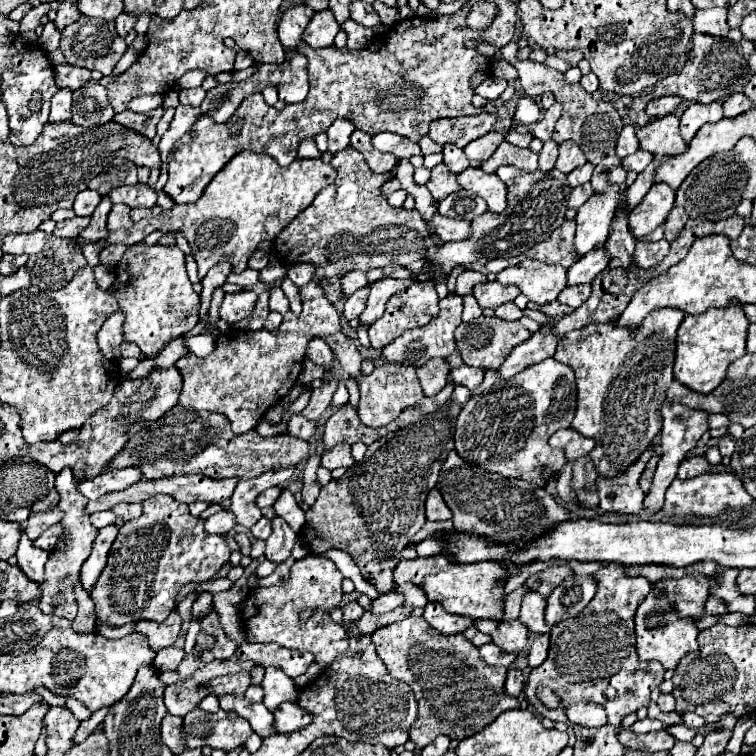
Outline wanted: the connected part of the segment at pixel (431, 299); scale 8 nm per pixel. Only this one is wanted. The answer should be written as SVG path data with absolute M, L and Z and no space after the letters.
M414 282L386 302L384 316L368 328L372 348L382 348L408 328L426 326L438 314L438 294L432 282Z

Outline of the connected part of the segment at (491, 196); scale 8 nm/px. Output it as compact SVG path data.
M466 168L462 174L458 174L458 182L464 190L484 198L488 212L500 214L506 208L506 186L496 174L486 174L480 168Z

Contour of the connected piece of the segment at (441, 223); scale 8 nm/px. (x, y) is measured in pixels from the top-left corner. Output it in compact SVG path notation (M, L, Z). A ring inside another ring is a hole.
M440 214L434 216L434 226L438 230L438 236L444 242L452 240L466 240L472 236L472 228L468 220L454 220L454 218L444 218Z

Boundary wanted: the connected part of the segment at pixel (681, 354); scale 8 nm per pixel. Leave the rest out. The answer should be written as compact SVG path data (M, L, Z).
M732 302L728 308L708 308L708 312L700 316L686 316L676 336L674 378L694 392L712 392L722 384L724 376L728 374L728 366L744 356L748 324L750 322L744 316L740 302Z

